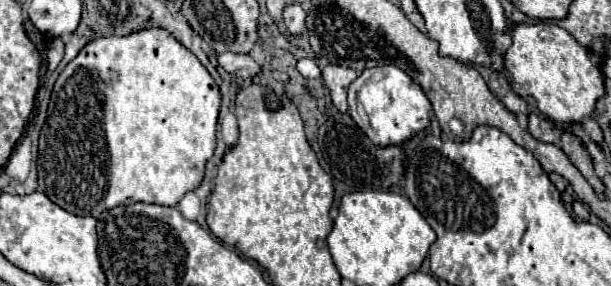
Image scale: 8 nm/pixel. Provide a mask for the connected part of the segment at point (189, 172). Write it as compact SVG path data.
M144 29L142 33L132 33L130 37L100 37L86 45L82 53L74 61L70 61L60 77L54 83L52 99L48 105L48 119L40 133L40 147L38 147L38 191L44 193L50 201L54 201L64 211L78 215L78 217L100 217L104 209L112 209L118 205L134 205L134 203L148 203L148 205L178 205L178 201L188 193L200 187L206 171L208 159L214 155L216 147L216 126L220 109L220 91L214 83L212 75L206 67L182 47L170 33L164 29Z

